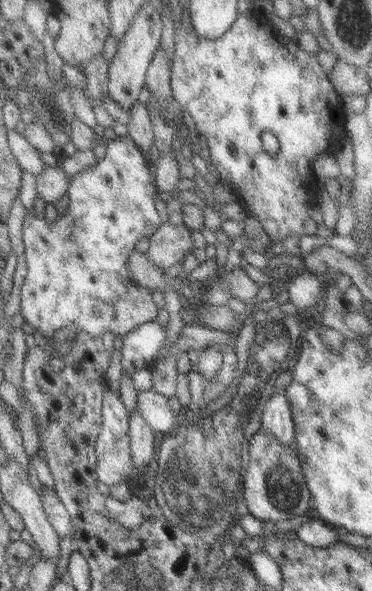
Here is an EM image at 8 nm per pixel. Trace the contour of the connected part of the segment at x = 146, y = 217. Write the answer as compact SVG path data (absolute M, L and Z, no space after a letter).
M120 137L114 140L105 140L105 153L102 158L97 160L94 165L87 167L84 171L72 175L68 181L68 210L61 216L56 216L54 222L48 222L45 218L37 218L32 211L26 211L22 220L22 243L24 247L24 259L26 263L26 276L22 286L20 287L20 307L16 313L19 313L24 320L24 328L29 331L38 330L45 340L51 342L52 335L62 328L73 328L76 333L84 333L90 337L101 337L103 333L112 333L114 337L123 338L124 334L128 334L142 323L152 322L157 316L157 308L152 302L150 291L140 288L134 281L129 279L126 269L126 260L128 254L135 249L135 243L144 238L149 238L158 226L162 223L160 217L156 214L154 208L154 195L157 189L153 185L153 176L151 175L151 165L147 159L147 155L140 151L139 147L128 137Z

